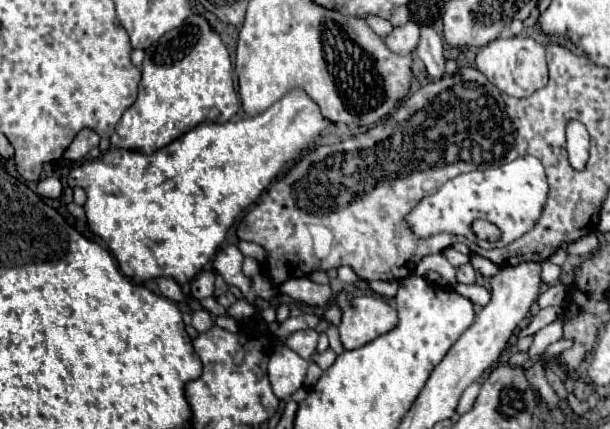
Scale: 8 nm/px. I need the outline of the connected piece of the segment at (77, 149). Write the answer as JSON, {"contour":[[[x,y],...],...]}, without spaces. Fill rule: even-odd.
{"contour":[[[82,129],[82,131],[74,137],[72,145],[66,149],[64,157],[70,159],[70,161],[80,161],[80,159],[84,159],[84,157],[88,155],[88,151],[90,151],[92,147],[98,147],[98,141],[100,141],[100,137],[98,137],[92,129]]]}

